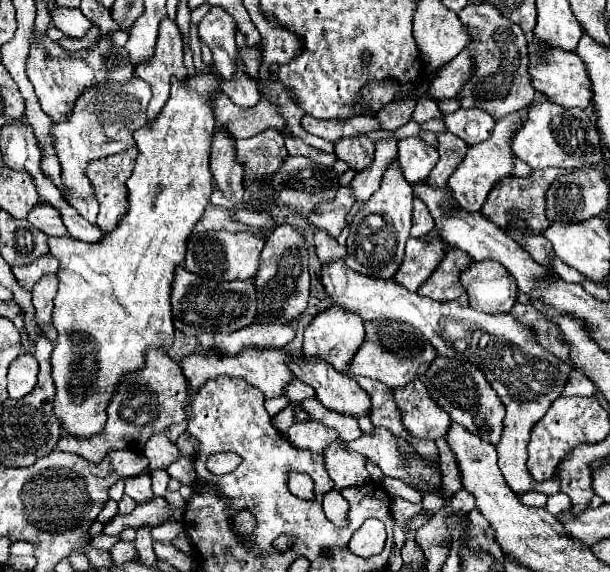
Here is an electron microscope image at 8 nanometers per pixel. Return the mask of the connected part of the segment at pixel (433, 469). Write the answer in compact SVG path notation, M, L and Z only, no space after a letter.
M375 426L373 432L369 434L363 434L359 440L355 442L345 442L343 444L345 448L349 450L355 450L363 456L367 456L369 460L373 460L385 476L391 476L391 478L397 478L397 480L403 480L405 484L409 484L411 488L419 490L419 492L435 492L441 488L441 480L443 480L443 474L441 474L441 468L439 468L439 460L429 460L429 458L423 458L419 454L413 454L413 456L403 456L397 448L397 436L385 428L385 426Z

